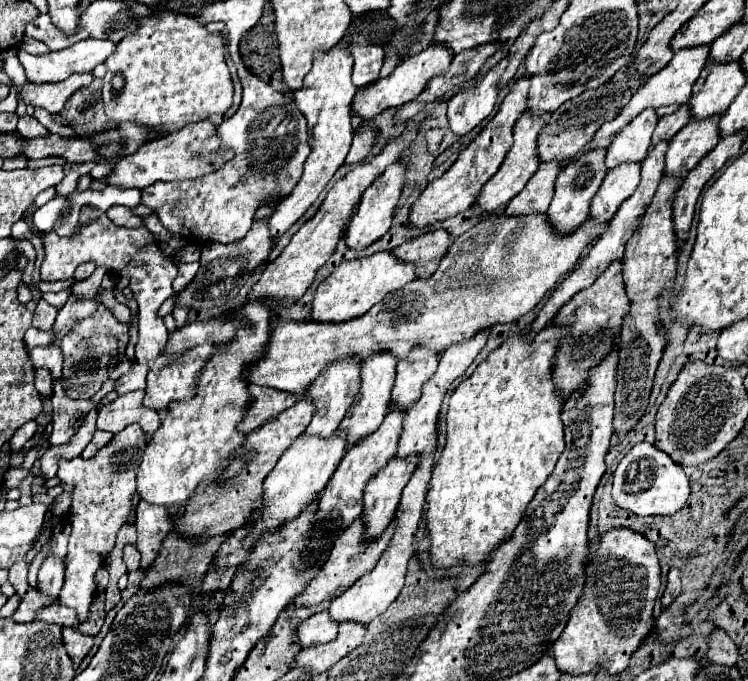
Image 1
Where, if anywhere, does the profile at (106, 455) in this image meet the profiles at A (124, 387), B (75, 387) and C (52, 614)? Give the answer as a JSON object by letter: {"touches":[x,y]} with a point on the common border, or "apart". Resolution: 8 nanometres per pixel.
{"A":"apart","B":"apart","C":{"touches":[70,608]}}

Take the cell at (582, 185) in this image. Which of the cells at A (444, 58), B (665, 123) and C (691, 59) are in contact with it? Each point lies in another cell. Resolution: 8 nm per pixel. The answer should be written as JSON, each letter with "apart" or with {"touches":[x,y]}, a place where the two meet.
{"A":"apart","B":"apart","C":{"touches":[594,147]}}

